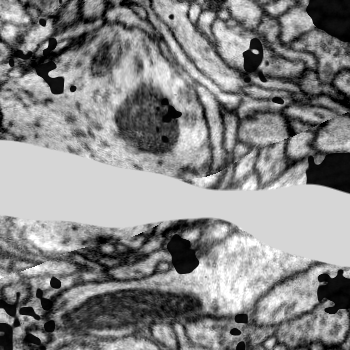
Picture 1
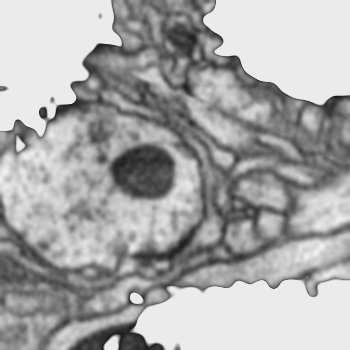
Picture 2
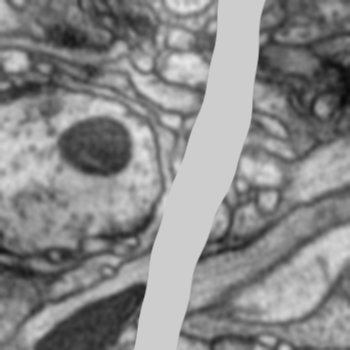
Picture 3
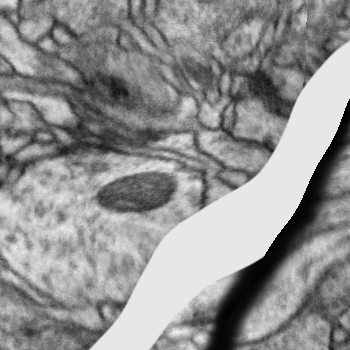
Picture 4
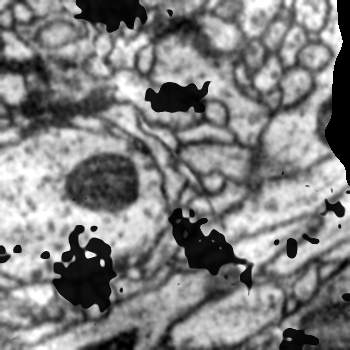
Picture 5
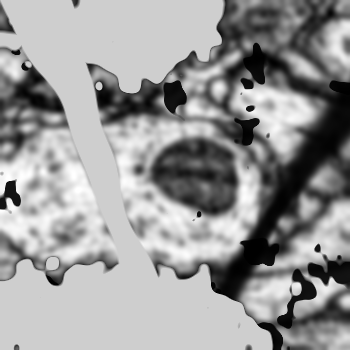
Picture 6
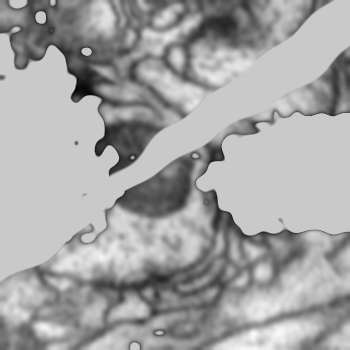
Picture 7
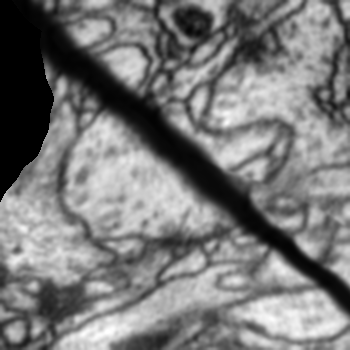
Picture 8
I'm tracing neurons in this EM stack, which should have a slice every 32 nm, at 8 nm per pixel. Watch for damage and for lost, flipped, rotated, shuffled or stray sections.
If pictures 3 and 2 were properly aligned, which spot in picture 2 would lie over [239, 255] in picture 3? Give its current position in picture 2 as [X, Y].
[233, 269]

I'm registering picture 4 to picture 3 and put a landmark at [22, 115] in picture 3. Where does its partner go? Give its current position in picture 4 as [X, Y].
[65, 171]

